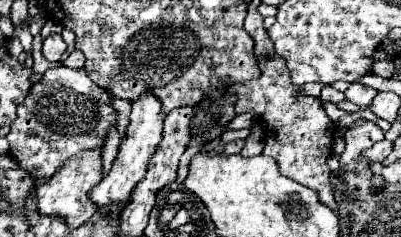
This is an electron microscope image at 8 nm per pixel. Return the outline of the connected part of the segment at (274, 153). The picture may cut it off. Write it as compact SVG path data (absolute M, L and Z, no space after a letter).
M272 56L266 64L258 64L258 68L262 72L258 80L234 84L234 88L230 88L230 92L238 96L238 114L254 110L268 128L268 140L262 154L276 160L282 176L316 190L318 198L336 210L330 184L330 168L326 164L332 154L330 148L334 144L334 122L326 116L322 100L312 96L296 96L298 86L290 82L286 62L280 56Z

